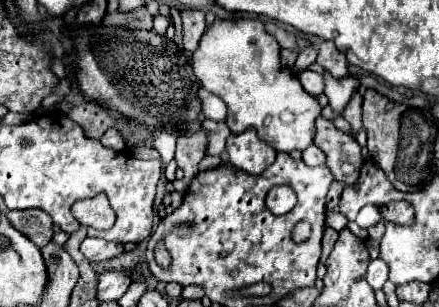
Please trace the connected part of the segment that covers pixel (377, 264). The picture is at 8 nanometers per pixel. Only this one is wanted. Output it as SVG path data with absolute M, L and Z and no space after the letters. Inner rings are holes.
M381 258L371 260L369 268L367 268L367 282L371 284L371 288L373 290L383 288L385 280L387 280L387 266L385 266L385 262Z

